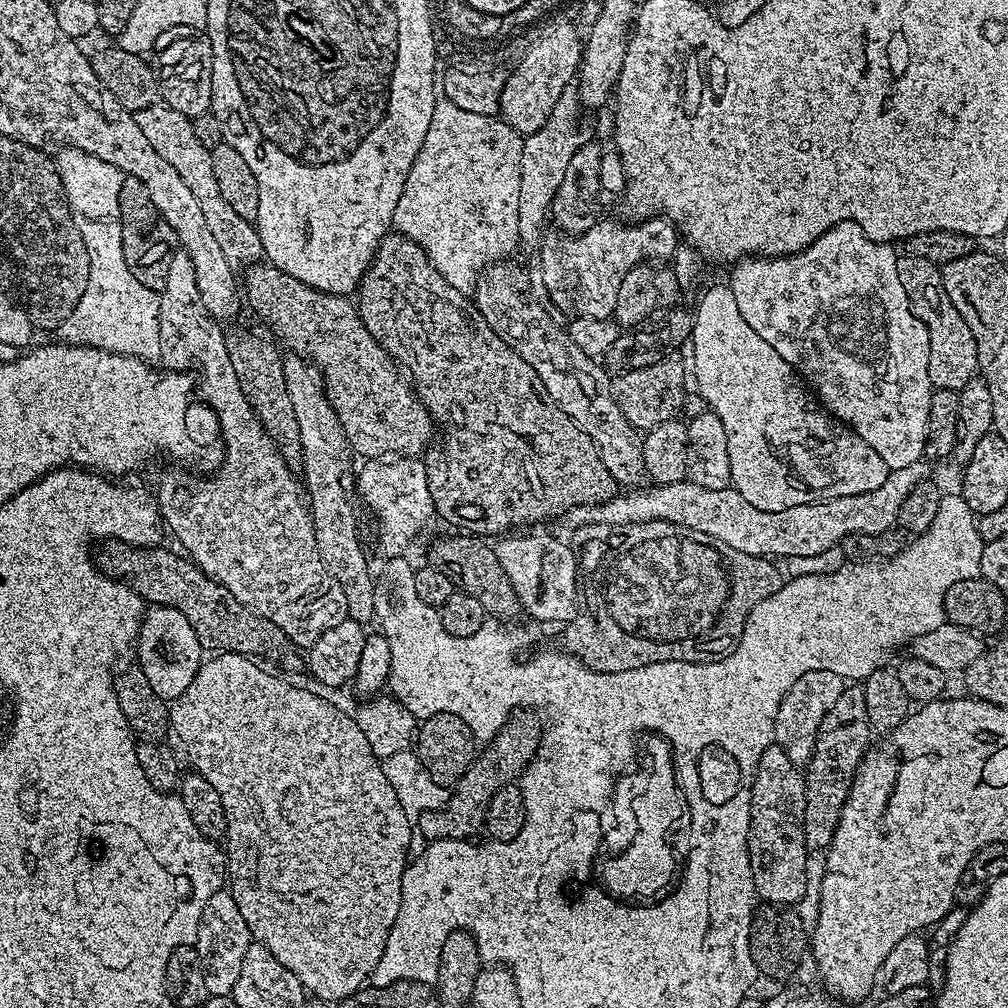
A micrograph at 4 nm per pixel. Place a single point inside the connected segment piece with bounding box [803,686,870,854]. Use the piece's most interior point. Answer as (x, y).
(842, 740)

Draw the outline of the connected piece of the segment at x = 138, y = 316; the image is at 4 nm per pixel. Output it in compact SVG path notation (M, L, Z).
M64 146L59 151L60 153L55 153L54 156L58 174L61 175L69 210L72 211L78 233L82 234L90 260L89 284L81 296L80 307L62 322L58 331L59 339L66 344L77 344L83 348L101 348L107 352L117 352L123 356L139 356L141 360L151 361L160 354L158 338L160 302L156 298L148 300L150 289L142 286L142 282L138 282L138 278L130 274L130 266L126 266L126 258L122 254L122 222L118 206L118 190L122 190L125 175L114 166L110 166L110 162L102 162L94 154L86 154L81 148Z

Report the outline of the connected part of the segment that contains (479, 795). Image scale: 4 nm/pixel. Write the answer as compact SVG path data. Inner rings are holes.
M509 719L504 729L485 747L488 749L477 755L463 778L456 781L444 806L427 813L425 820L428 821L418 828L425 841L466 840L475 837L475 832L484 828L491 798L500 787L513 783L536 754L537 733L528 729L526 721L516 719Z

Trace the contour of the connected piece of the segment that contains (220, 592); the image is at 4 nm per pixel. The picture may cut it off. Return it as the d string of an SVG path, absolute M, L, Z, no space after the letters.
M120 544L112 547L116 548L109 550L108 559L102 564L105 573L132 587L141 601L152 606L170 606L185 615L203 651L212 654L228 652L253 658L265 656L269 665L277 664L278 667L285 668L280 669L285 673L305 667L305 657L282 629L274 626L274 622L257 616L250 609L231 603L219 581L209 578L185 555L178 555L166 548L152 548L156 546Z

